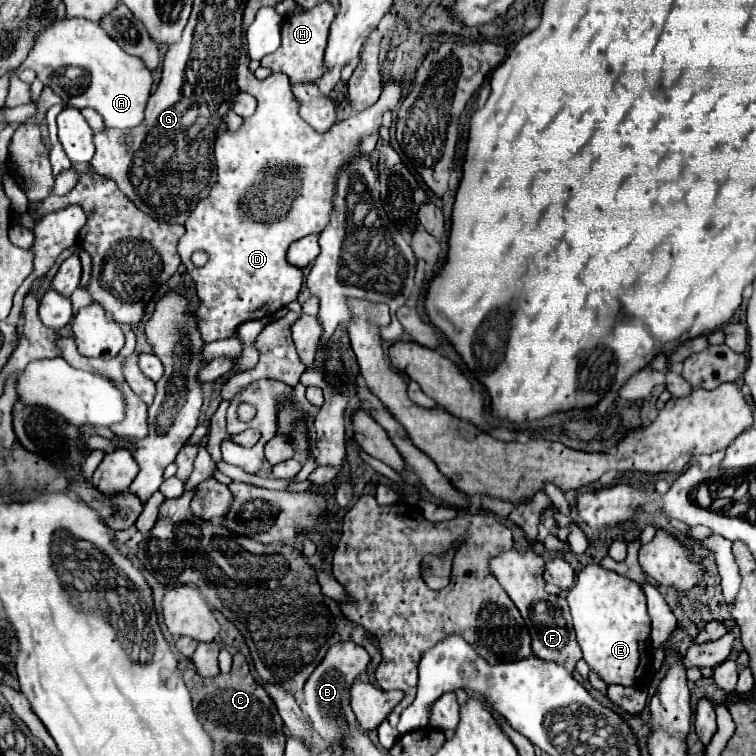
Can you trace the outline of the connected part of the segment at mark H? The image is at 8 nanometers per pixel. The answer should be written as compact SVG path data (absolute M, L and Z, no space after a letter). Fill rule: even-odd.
M320 2L312 10L298 10L286 16L282 22L282 44L276 52L262 58L262 66L270 68L272 72L284 72L292 84L320 80L328 72L328 68L324 66L324 50L334 14L336 12L332 4Z

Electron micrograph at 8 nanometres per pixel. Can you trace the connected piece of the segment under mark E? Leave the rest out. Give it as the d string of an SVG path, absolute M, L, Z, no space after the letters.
M586 566L578 578L576 584L568 590L568 606L574 620L576 640L584 652L584 660L606 684L620 684L620 686L634 686L638 676L644 676L644 670L648 666L648 654L650 654L650 616L646 612L646 594L642 588L628 580L618 576L616 572L604 570L600 566Z

